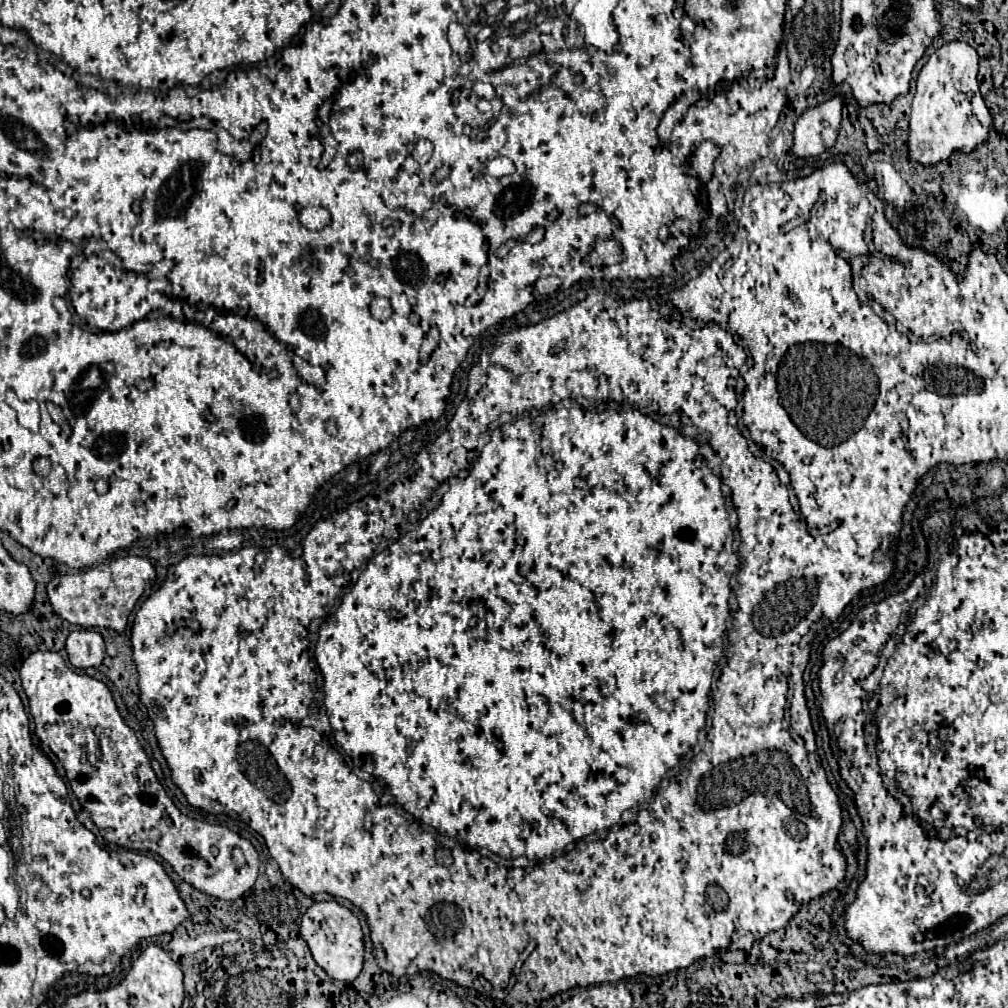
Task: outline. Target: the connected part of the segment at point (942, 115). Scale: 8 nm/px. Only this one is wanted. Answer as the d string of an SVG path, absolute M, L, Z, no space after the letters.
M964 40L940 46L918 74L918 88L910 110L908 158L918 164L938 164L956 150L972 152L990 134L992 116L986 108L976 82L978 54Z

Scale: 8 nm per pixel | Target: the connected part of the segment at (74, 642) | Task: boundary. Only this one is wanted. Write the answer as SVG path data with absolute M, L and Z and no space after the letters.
M80 628L71 632L65 646L68 660L76 668L98 668L104 660L104 640L96 630Z

